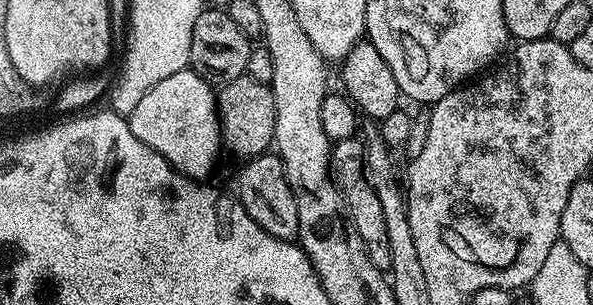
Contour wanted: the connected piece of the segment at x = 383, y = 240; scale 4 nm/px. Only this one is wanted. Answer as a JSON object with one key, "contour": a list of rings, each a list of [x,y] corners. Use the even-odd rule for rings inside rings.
{"contour":[[[358,137],[346,138],[340,142],[334,143],[331,148],[331,179],[339,189],[339,195],[343,198],[343,208],[348,218],[351,219],[351,227],[361,236],[365,244],[365,252],[369,260],[373,260],[375,267],[381,271],[390,271],[393,255],[389,252],[389,236],[385,229],[385,212],[381,212],[381,200],[377,200],[377,192],[369,188],[365,168],[363,167],[363,148],[364,143]]]}

